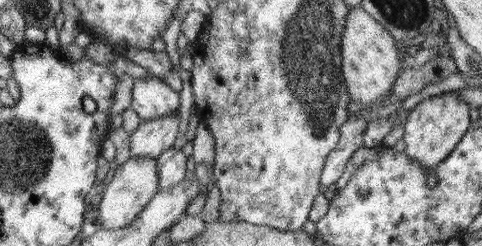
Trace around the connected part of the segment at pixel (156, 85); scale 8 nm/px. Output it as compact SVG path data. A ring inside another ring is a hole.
M157 77L137 79L132 88L132 96L131 106L141 120L179 116L179 92Z

